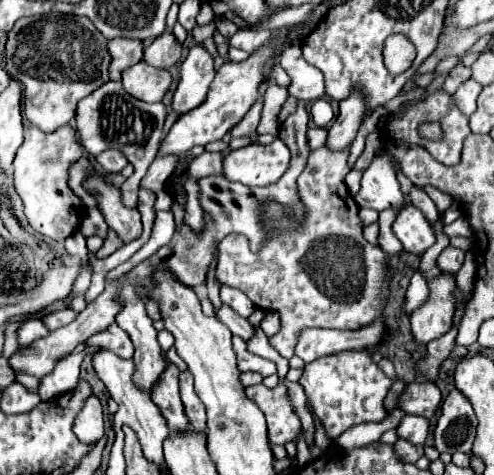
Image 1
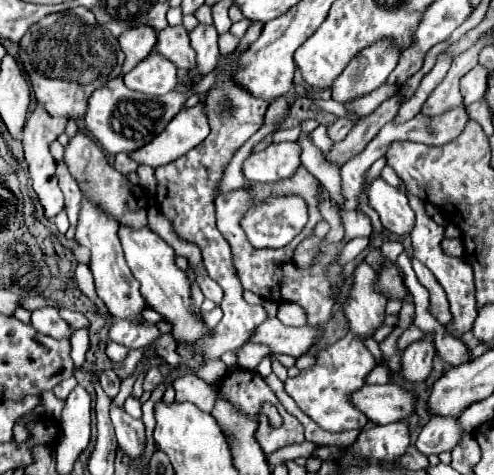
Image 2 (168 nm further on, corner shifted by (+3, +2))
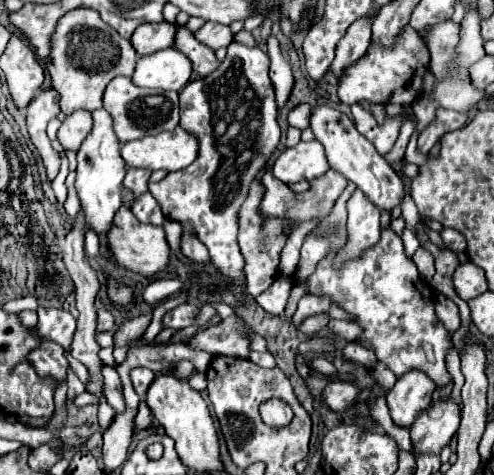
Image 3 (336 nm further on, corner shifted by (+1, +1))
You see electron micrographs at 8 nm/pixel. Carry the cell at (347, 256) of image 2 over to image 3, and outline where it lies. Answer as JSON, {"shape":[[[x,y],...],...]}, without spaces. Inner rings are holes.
{"shape":[[[304,294],[298,302],[298,310],[292,316],[292,324],[298,326],[304,318],[312,316],[314,312],[328,312],[330,308],[330,296],[316,296],[316,294]]]}

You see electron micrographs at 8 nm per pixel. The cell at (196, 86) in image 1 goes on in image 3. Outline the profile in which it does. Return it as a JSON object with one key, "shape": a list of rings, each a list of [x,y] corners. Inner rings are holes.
{"shape":[[[206,22],[200,30],[194,32],[196,40],[206,44],[208,48],[212,50],[218,50],[218,48],[226,48],[230,42],[232,42],[232,32],[228,26],[222,26],[218,22]]]}

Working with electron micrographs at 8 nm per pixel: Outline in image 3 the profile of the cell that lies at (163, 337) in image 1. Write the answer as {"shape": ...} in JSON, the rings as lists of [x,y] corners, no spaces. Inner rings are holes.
{"shape":[[[140,400],[140,406],[138,406],[138,414],[136,414],[136,430],[144,430],[144,428],[151,427],[152,420],[150,408],[144,404],[144,400]]]}

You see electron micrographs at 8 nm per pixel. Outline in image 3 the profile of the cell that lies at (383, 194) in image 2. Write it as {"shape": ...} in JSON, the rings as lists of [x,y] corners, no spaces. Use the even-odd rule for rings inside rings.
{"shape":[[[316,106],[312,110],[310,128],[312,128],[316,140],[324,146],[328,164],[334,170],[342,172],[350,182],[354,182],[358,186],[358,190],[362,190],[364,196],[380,212],[392,212],[394,206],[402,204],[402,198],[404,198],[402,180],[396,176],[392,166],[386,164],[386,160],[376,152],[376,148],[366,138],[362,138],[362,134],[358,134],[358,130],[354,128],[354,122],[346,114],[340,114],[338,110],[334,110],[330,106]]]}

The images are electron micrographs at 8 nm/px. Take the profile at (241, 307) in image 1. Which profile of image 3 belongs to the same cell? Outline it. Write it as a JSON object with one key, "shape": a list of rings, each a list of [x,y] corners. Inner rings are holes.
{"shape":[[[280,276],[266,292],[256,296],[256,304],[274,316],[280,316],[286,308],[286,300],[290,296],[290,290],[292,290],[292,278]]]}

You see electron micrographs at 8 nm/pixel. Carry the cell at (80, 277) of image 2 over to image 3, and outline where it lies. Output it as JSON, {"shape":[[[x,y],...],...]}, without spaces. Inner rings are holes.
{"shape":[[[86,230],[84,246],[86,246],[86,258],[92,258],[92,256],[96,256],[96,254],[98,254],[98,238],[94,236],[94,232]]]}

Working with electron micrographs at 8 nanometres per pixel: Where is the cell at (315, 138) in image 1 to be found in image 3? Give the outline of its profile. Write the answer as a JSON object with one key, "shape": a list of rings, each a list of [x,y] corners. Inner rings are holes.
{"shape":[[[300,104],[296,106],[290,114],[288,114],[288,122],[290,126],[298,128],[298,130],[304,130],[310,126],[310,112],[312,112],[312,106],[310,104]]]}

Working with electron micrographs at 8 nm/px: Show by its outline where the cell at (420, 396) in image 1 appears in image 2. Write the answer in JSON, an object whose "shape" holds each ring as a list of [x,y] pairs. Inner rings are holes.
{"shape":[[[364,385],[362,391],[352,395],[352,405],[378,425],[408,417],[416,403],[412,393],[396,385]]]}

